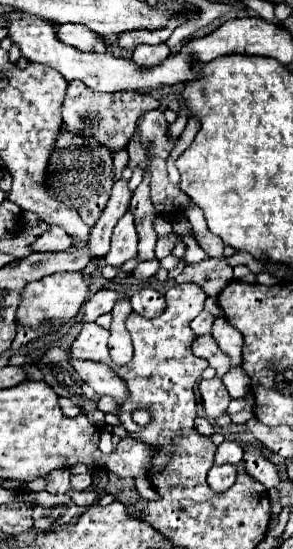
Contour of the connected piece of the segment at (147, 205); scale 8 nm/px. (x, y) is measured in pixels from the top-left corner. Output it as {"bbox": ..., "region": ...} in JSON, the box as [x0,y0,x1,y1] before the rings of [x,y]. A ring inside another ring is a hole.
{"bbox":[130,172,158,260],"region":[[[144,172],[144,178],[140,186],[134,190],[130,200],[130,212],[134,214],[136,230],[138,230],[138,258],[140,260],[152,260],[154,258],[154,246],[156,246],[156,230],[154,230],[154,218],[158,216],[152,200],[150,200],[150,174]]]}

